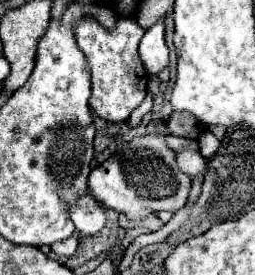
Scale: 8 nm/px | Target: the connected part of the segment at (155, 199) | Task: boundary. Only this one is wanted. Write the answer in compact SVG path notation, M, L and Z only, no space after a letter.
M142 135L124 143L120 153L90 171L88 193L106 209L114 209L130 221L140 221L150 213L176 213L184 207L190 193L190 177L180 171L176 153L166 145L164 135Z

